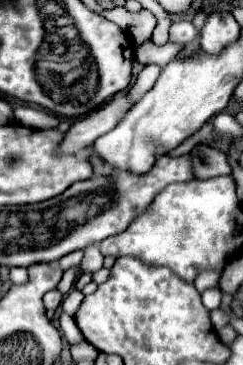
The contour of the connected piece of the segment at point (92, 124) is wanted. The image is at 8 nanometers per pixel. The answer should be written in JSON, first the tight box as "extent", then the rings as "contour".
{"extent":[62,93,132,153],"contour":[[[128,93],[114,95],[108,103],[104,103],[100,109],[92,111],[82,121],[74,123],[70,131],[66,133],[66,143],[62,143],[64,153],[78,153],[86,145],[94,143],[100,135],[110,131],[114,125],[118,125],[118,119],[130,111],[132,101],[128,99]]]}

